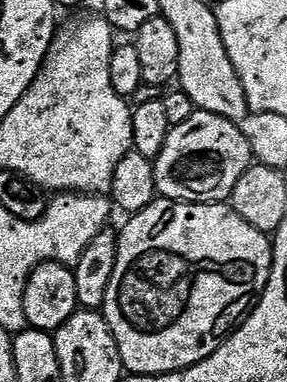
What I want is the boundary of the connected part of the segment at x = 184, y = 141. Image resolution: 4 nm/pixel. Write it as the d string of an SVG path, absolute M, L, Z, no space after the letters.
M197 111L186 122L175 125L169 131L164 143L164 149L155 157L154 163L162 173L162 180L168 183L167 195L174 200L186 200L189 202L224 202L231 197L234 186L238 186L238 178L246 174L246 170L252 167L254 157L252 147L242 130L232 120L225 116Z

